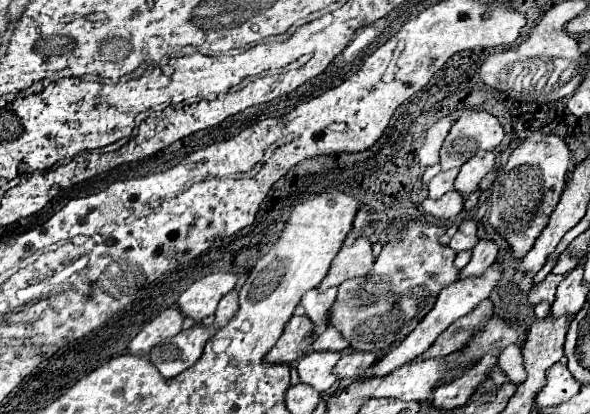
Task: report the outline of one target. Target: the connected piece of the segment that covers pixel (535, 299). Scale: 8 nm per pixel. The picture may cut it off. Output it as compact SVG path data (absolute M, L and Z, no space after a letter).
M550 273L544 281L540 281L540 283L536 283L534 285L534 289L530 291L530 295L528 295L528 303L530 305L536 305L536 303L540 303L540 301L550 301L550 303L554 303L554 299L556 299L556 287L558 287L558 283L564 279L564 275L554 275L554 273Z

